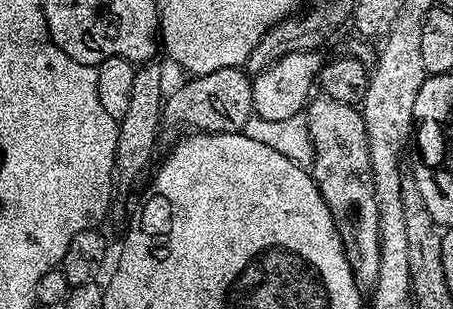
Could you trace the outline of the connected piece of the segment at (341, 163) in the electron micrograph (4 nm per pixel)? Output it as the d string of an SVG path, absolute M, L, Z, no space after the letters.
M322 96L312 97L308 101L305 117L315 153L309 163L309 173L343 237L343 249L356 282L363 288L374 287L381 268L381 239L365 120L356 107Z

